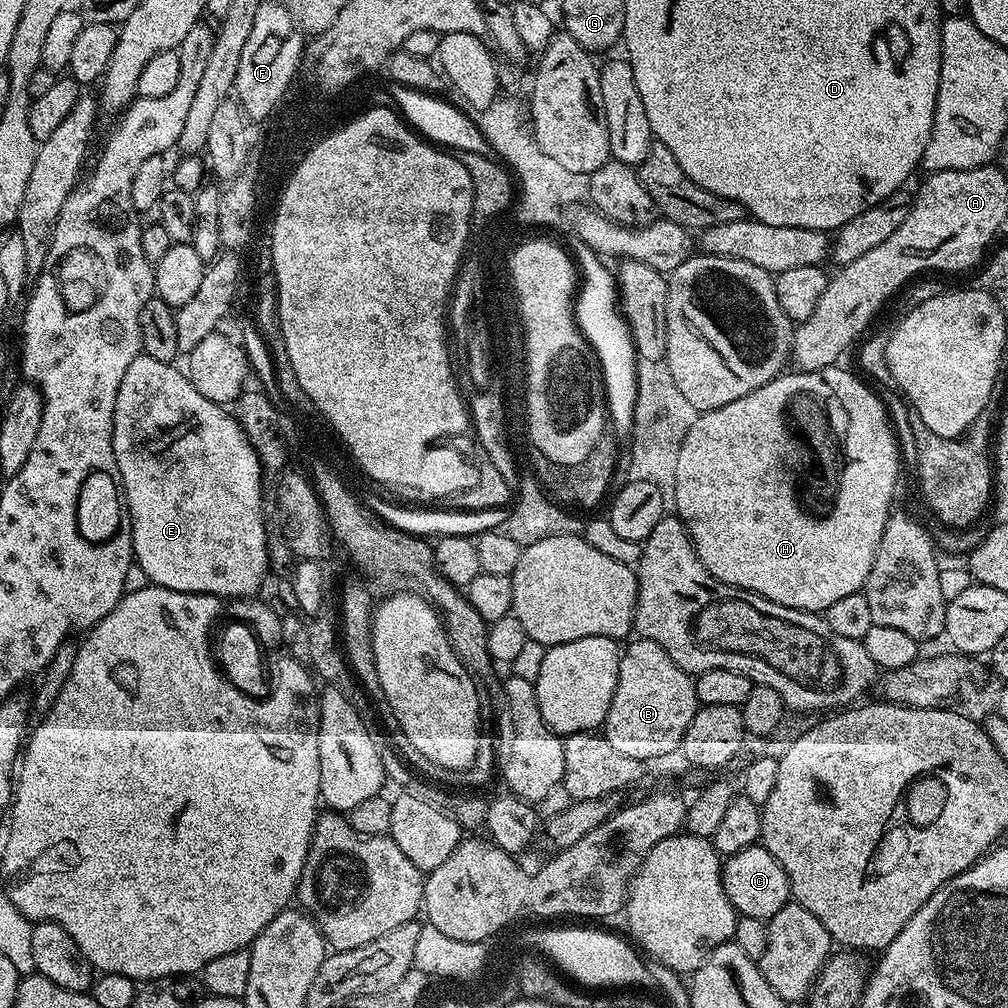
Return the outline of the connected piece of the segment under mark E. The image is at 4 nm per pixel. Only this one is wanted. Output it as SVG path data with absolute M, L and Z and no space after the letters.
M139 355L126 366L112 415L112 445L118 479L132 519L132 554L157 588L197 592L221 598L257 595L268 568L264 541L264 500L260 497L262 465L235 415L202 398L176 366Z

